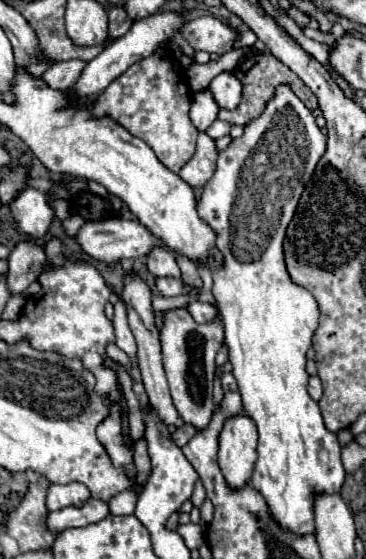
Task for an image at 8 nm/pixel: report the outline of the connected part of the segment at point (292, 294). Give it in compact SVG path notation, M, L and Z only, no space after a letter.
M279 85L263 115L247 123L243 137L233 139L233 143L219 153L217 171L205 185L197 205L201 219L217 233L217 249L225 255L223 265L213 267L213 295L225 325L225 345L243 397L243 413L255 421L259 433L259 457L249 485L263 495L275 523L293 535L315 533L313 499L319 493L341 493L345 483L337 435L327 431L319 405L307 393L309 375L305 371L305 353L311 347L311 337L319 323L319 307L307 289L291 281L283 259L285 229L297 209L305 183L325 153L325 141L327 137L319 131L313 113L287 85Z

